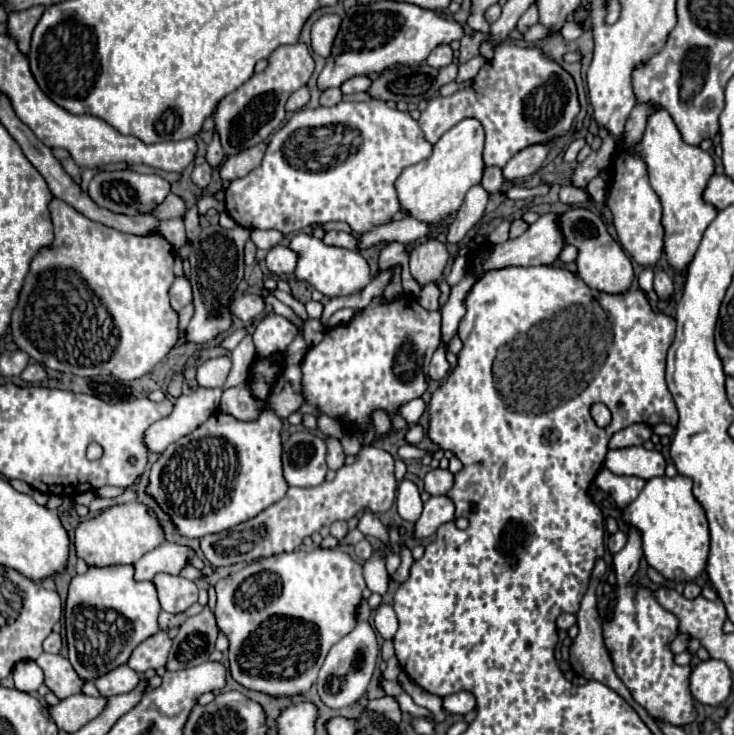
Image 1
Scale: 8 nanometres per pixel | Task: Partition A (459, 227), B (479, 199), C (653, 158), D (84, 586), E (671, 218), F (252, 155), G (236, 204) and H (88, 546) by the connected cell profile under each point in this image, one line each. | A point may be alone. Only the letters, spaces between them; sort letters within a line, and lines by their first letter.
A B
C E
D
F
G
H

